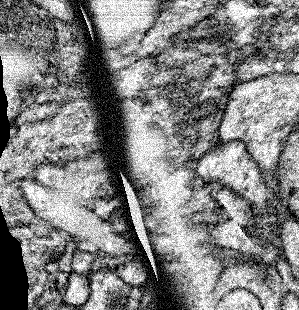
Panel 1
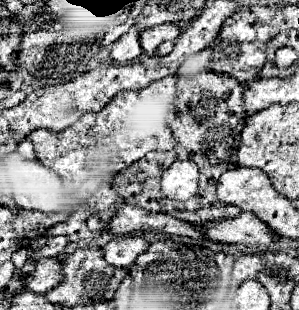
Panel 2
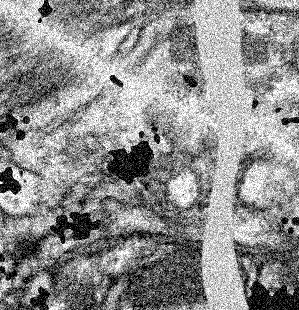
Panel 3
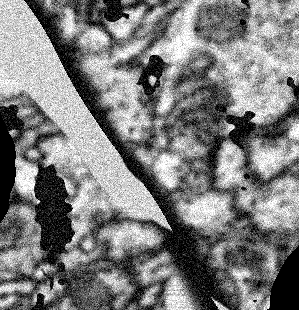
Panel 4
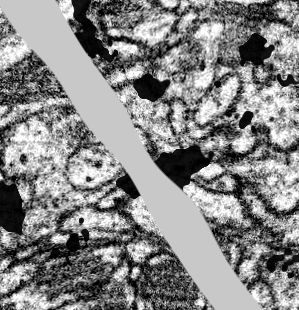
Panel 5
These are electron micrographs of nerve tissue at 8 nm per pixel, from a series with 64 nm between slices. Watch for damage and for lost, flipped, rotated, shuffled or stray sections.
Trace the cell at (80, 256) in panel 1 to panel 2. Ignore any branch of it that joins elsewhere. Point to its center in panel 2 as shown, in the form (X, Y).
(54, 248)

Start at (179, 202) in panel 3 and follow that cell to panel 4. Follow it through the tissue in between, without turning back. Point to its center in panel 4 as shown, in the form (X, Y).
(170, 171)

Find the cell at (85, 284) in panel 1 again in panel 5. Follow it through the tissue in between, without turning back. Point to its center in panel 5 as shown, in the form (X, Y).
(24, 272)

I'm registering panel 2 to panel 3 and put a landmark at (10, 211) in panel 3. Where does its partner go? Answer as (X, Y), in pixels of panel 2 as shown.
(25, 206)

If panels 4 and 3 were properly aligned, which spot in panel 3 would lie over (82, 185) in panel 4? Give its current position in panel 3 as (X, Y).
(41, 174)

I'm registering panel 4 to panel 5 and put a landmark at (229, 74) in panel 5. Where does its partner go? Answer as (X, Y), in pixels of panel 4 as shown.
(209, 48)

